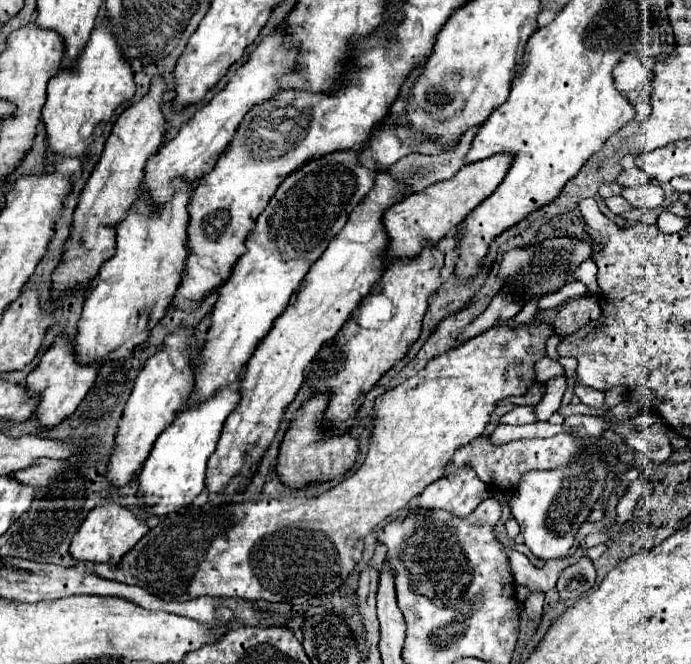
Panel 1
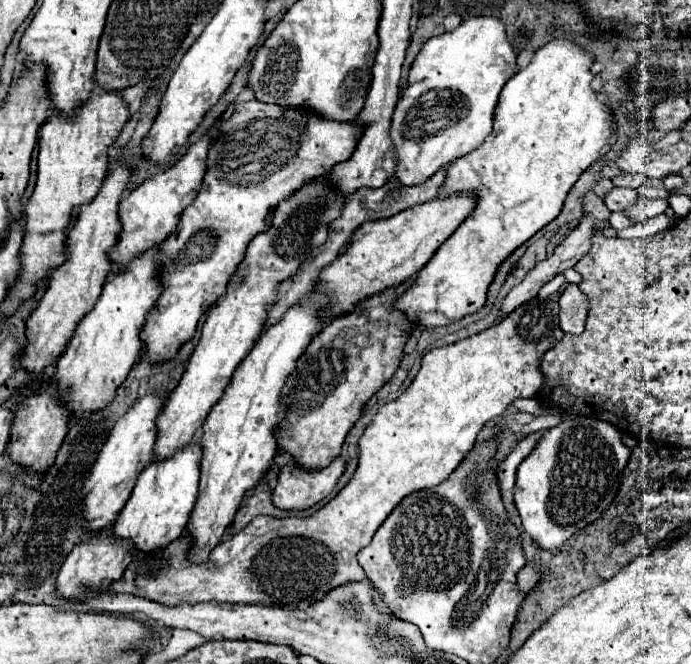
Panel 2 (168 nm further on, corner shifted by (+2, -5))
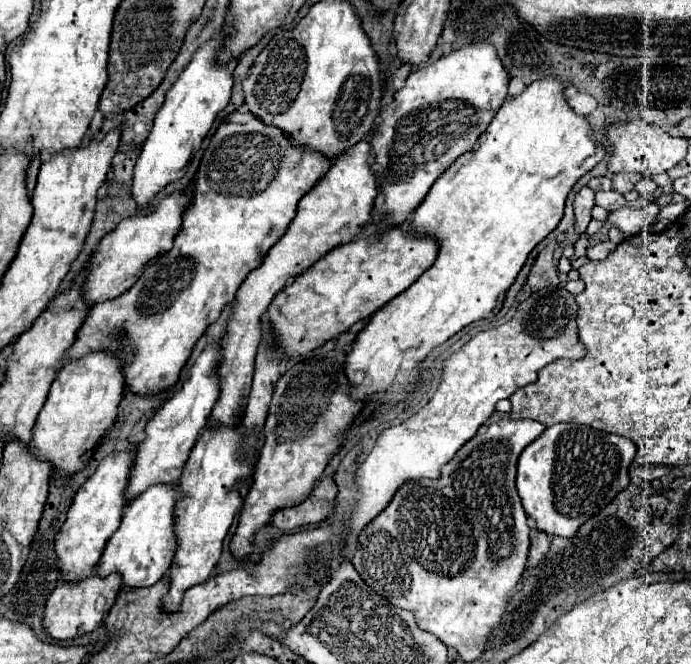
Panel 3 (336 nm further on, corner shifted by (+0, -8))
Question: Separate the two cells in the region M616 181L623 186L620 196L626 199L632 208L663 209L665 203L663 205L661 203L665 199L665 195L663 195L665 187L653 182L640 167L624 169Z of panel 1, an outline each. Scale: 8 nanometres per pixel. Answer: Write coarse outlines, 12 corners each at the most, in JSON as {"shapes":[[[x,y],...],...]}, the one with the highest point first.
{"shapes":[[[640,167],[624,169],[616,178],[623,188],[653,183]],[[655,182],[623,188],[632,208],[663,209],[663,185]]]}

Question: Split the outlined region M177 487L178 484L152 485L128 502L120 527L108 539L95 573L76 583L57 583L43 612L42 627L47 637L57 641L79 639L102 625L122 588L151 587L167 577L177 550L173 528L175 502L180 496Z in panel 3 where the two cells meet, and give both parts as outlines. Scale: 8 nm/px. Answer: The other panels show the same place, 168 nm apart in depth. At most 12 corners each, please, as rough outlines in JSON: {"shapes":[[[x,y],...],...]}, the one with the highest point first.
{"shapes":[[[178,484],[123,510],[95,573],[126,590],[167,577],[177,550]],[[117,573],[60,580],[47,598],[47,637],[97,629],[122,586]]]}

